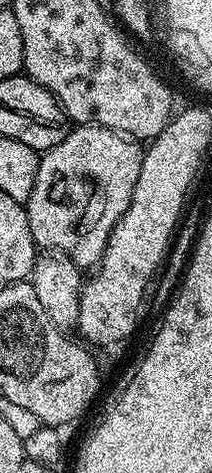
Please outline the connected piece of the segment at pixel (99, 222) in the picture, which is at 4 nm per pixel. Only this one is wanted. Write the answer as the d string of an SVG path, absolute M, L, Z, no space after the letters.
M80 125L67 133L62 144L46 151L40 157L37 180L25 203L36 247L51 246L47 248L54 248L62 257L70 258L80 268L98 266L103 259L111 229L119 223L133 200L133 188L137 188L137 176L141 176L143 151L144 147L138 141L116 130L107 130L104 126Z

